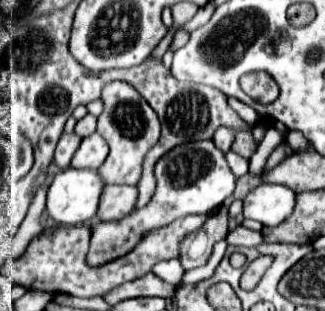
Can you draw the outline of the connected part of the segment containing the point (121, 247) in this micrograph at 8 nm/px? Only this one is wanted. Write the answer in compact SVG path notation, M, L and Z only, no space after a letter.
M192 141L170 149L154 165L156 191L144 209L132 211L120 221L102 221L92 229L92 241L88 251L90 265L102 265L116 257L126 255L140 241L142 233L150 229L166 227L168 223L186 215L206 215L220 207L226 197L232 195L236 177L232 175L224 153L212 141Z

